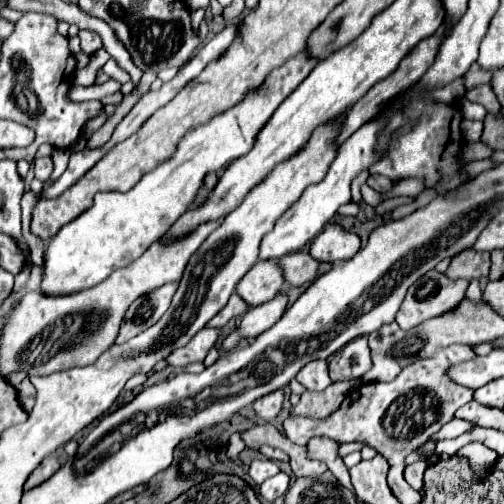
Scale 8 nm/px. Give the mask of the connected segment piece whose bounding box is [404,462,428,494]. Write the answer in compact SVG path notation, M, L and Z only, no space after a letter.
M416 462L416 464L410 464L410 466L404 468L404 478L406 478L406 482L408 482L414 490L418 490L420 494L422 494L422 474L424 474L426 466L428 466L426 462Z

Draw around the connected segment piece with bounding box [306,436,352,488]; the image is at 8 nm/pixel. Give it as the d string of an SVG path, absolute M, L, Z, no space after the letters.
M316 436L306 444L306 454L312 460L320 460L326 464L326 468L332 472L332 476L336 476L336 480L346 486L352 488L350 484L350 476L348 476L348 468L344 466L342 458L338 456L338 442L326 438L326 436Z

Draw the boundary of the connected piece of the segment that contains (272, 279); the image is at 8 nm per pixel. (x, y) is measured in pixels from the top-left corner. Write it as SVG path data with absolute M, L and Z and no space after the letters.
M264 260L256 262L254 268L248 270L248 274L236 286L236 294L240 294L250 308L254 308L272 300L280 292L282 284L284 278L278 264L274 260Z

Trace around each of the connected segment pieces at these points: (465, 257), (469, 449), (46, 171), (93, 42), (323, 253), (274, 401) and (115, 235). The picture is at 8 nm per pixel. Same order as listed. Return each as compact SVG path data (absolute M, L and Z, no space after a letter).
M468 248L452 258L446 276L450 280L458 280L458 278L482 280L482 278L488 278L488 272L490 272L490 254L474 252L472 248Z
M468 444L464 448L460 448L456 452L456 456L462 456L470 462L470 468L472 472L478 476L478 478L484 478L486 472L494 466L494 462L498 460L496 452L492 452L490 448L486 448L484 444Z
M40 158L40 160L34 160L34 178L46 182L50 174L52 174L52 158Z
M80 30L78 38L80 38L80 46L82 46L82 50L84 50L86 56L92 56L92 54L96 54L96 52L102 48L102 40L100 40L100 36L94 34L94 32Z
M328 224L320 236L310 246L310 254L318 262L350 260L360 250L360 238L354 232L340 228L338 224Z
M276 390L276 392L272 392L268 396L262 396L260 400L256 400L252 408L254 408L256 416L262 422L272 422L280 414L280 410L282 410L282 400L284 400L282 390Z
M302 50L300 54L286 60L280 68L274 68L272 74L266 76L264 84L256 92L248 94L242 102L188 130L174 156L144 174L132 190L96 194L94 204L86 212L60 228L60 232L48 240L40 290L48 296L80 292L100 284L114 270L138 260L150 248L150 244L162 238L170 226L190 208L206 174L218 172L226 164L250 152L262 126L316 64L318 58L310 56L308 50Z

